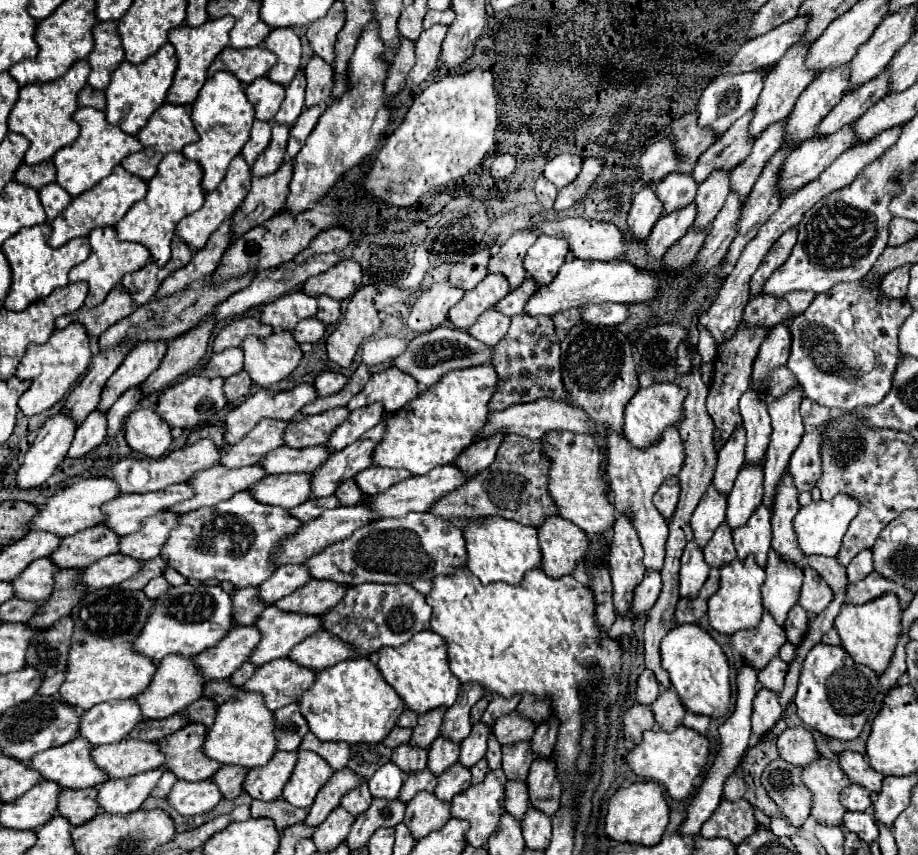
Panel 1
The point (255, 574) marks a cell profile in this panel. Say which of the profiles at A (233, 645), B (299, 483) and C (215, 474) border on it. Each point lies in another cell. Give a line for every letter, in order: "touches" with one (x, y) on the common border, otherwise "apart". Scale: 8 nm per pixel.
A: apart
B: touches (267, 503)
C: touches (216, 503)

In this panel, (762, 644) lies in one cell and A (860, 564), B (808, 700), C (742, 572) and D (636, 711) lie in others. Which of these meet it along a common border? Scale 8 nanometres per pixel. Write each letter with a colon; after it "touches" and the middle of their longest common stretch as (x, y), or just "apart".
A: apart
B: apart
C: touches (751, 628)
D: apart

